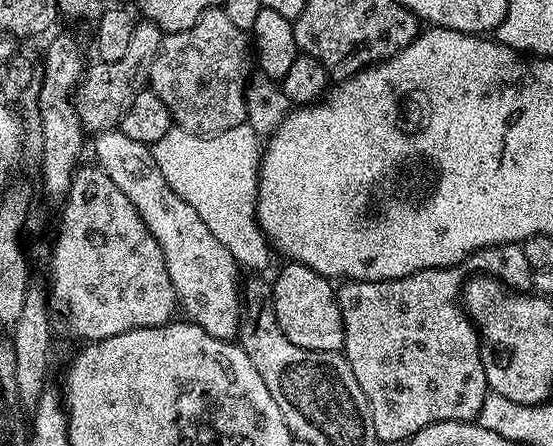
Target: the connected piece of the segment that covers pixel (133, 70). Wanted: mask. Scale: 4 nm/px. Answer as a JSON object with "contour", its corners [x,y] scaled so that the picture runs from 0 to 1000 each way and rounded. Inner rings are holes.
{"contour":[[[269,47],[244,49],[239,65],[239,94],[217,137],[170,143],[154,152],[148,184],[134,204],[137,253],[145,262],[150,287],[157,296],[175,298],[212,287],[219,278],[224,253],[239,226],[246,226],[246,209],[253,209],[271,184],[275,137],[282,137],[282,119],[289,110],[297,85],[293,67]]]}

